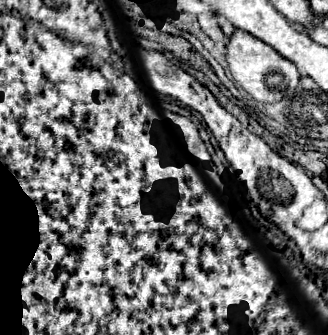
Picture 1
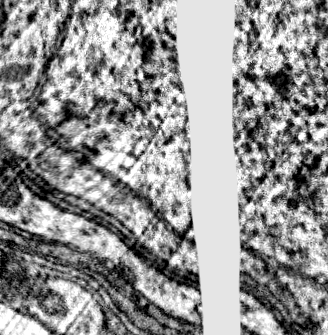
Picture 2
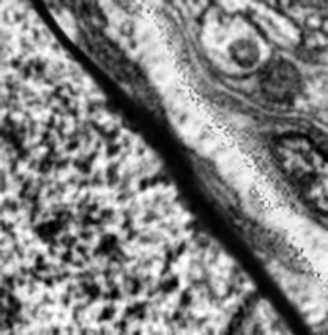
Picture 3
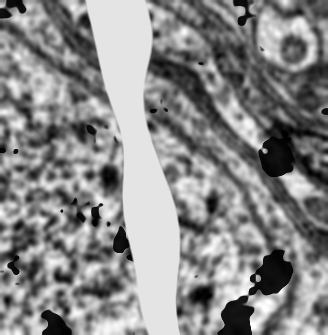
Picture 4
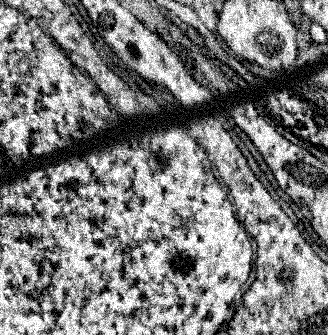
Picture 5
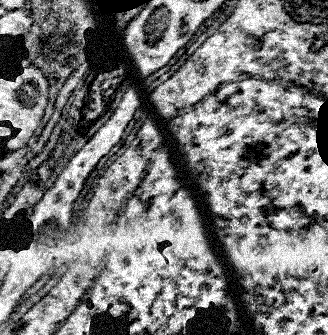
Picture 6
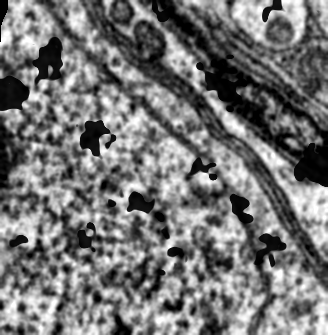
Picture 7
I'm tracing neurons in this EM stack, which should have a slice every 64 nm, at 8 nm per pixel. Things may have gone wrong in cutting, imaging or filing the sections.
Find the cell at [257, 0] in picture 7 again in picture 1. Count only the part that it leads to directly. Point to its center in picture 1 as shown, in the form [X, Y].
[259, 70]

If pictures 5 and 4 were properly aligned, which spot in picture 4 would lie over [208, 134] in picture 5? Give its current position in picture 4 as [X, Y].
[249, 178]

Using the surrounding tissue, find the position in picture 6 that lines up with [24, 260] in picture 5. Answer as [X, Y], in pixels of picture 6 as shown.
[288, 307]

